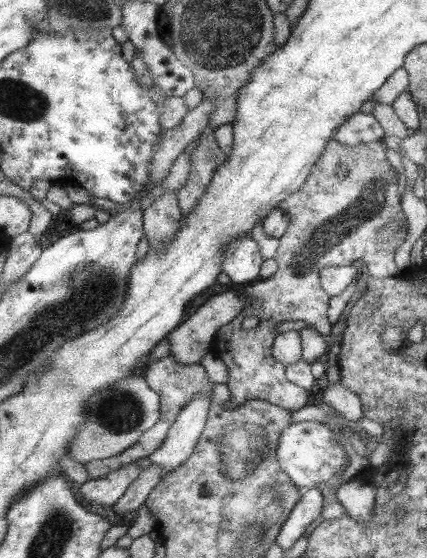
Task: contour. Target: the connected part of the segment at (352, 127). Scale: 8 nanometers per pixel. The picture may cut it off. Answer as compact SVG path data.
M360 113L354 115L338 131L334 141L358 147L366 143L373 143L379 140L383 141L386 135L386 129L375 114Z

